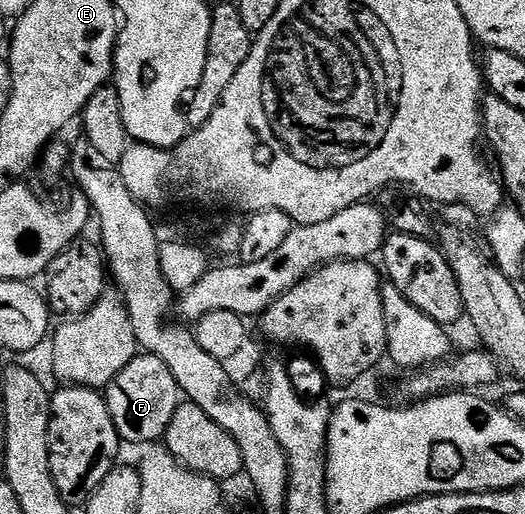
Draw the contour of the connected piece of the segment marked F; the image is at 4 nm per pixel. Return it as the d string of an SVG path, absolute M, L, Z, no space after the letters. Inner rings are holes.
M139 352L129 364L125 364L125 368L121 368L121 372L117 372L117 376L113 376L105 388L105 397L109 416L113 416L120 439L124 443L136 442L139 448L143 448L162 439L173 412L179 407L181 391L177 380L173 380L173 372L169 372L169 364L157 360L157 356Z

